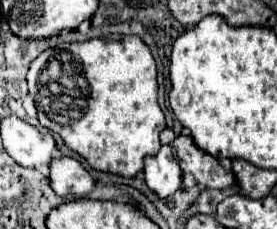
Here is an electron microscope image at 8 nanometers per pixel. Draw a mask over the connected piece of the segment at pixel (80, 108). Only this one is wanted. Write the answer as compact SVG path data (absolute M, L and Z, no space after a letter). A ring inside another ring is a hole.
M127 35L121 39L97 37L45 49L31 63L27 83L29 95L33 97L39 111L39 123L49 131L59 133L65 145L85 157L93 169L135 177L143 169L143 157L151 155L145 157L145 183L149 189L153 189L159 197L169 197L181 187L183 171L177 163L177 157L173 155L171 145L161 147L159 143L159 133L165 129L165 115L157 103L157 63L151 49L139 35Z

